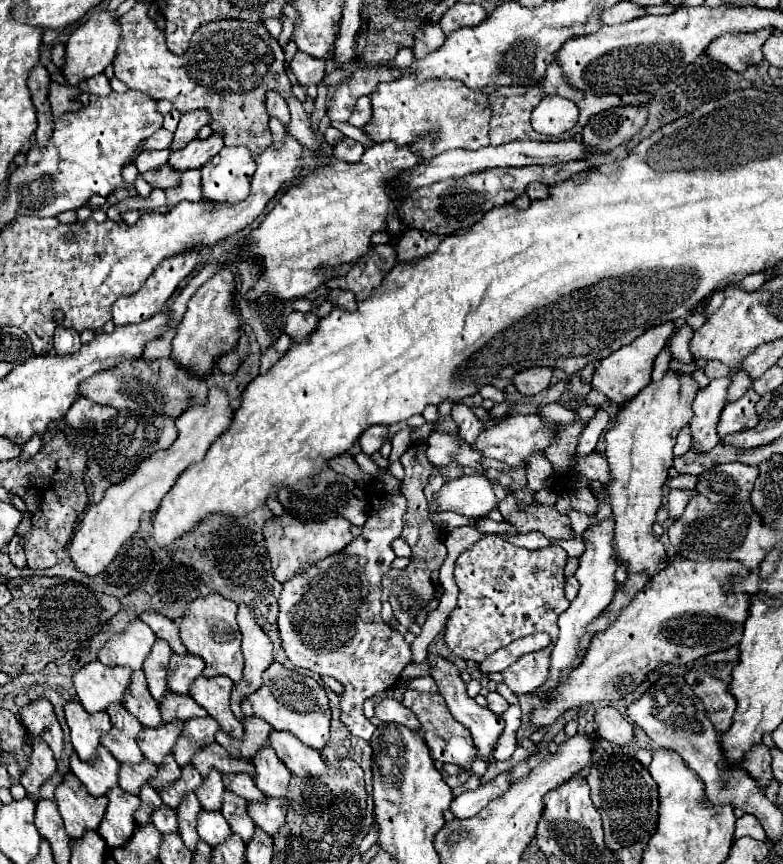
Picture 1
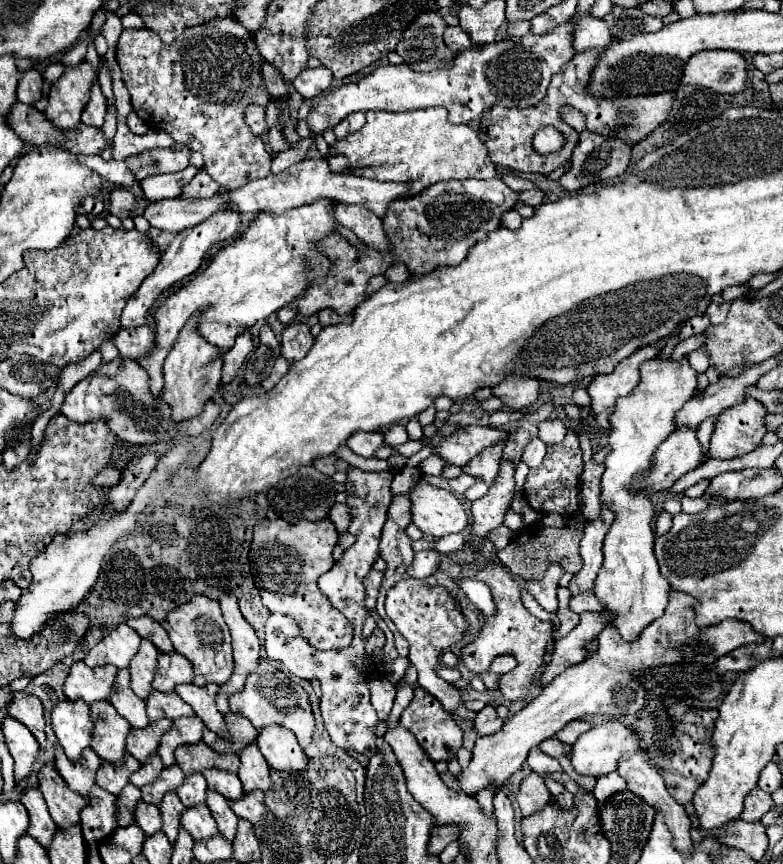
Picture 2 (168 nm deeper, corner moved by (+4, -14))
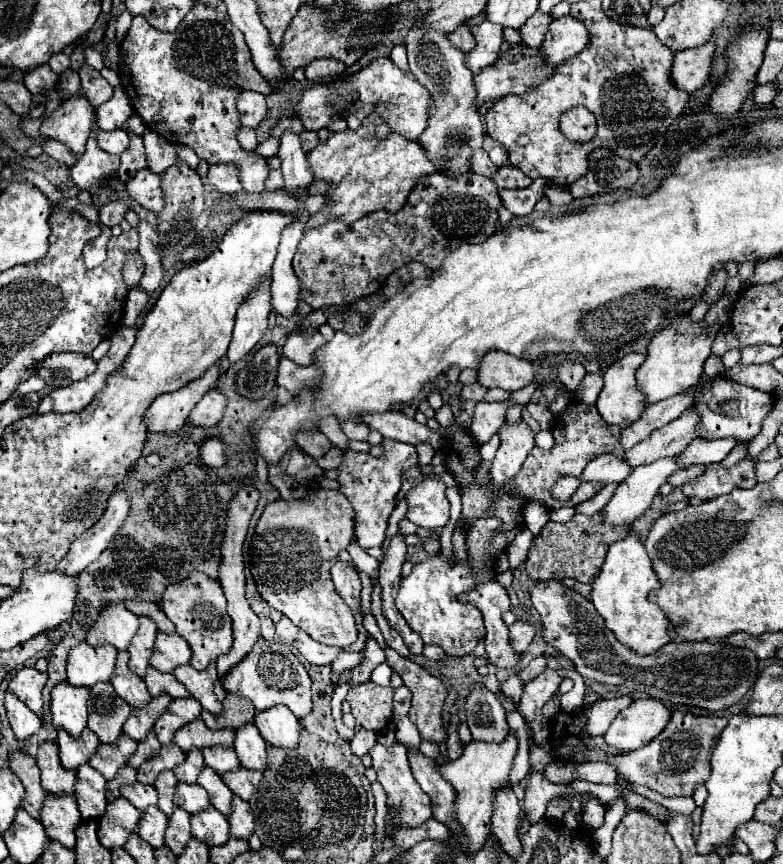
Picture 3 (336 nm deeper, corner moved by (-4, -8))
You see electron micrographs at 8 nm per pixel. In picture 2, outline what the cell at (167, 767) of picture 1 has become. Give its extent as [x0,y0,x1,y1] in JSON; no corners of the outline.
[130,754,164,788]

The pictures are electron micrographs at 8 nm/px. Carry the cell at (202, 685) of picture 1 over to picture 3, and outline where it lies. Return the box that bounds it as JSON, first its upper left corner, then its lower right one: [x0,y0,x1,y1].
[174,664,226,714]

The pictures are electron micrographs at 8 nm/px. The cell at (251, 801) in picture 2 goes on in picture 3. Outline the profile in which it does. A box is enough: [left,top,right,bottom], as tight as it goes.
[222,768,262,800]

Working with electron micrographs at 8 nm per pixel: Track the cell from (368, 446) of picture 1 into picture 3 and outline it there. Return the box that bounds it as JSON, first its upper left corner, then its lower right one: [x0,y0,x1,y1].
[340,420,370,440]

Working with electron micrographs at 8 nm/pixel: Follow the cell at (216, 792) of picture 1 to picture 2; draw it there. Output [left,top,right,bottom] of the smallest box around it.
[176,774,208,808]

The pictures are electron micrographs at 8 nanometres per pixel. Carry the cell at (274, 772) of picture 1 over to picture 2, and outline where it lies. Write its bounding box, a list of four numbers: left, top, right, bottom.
[238,744,270,792]

